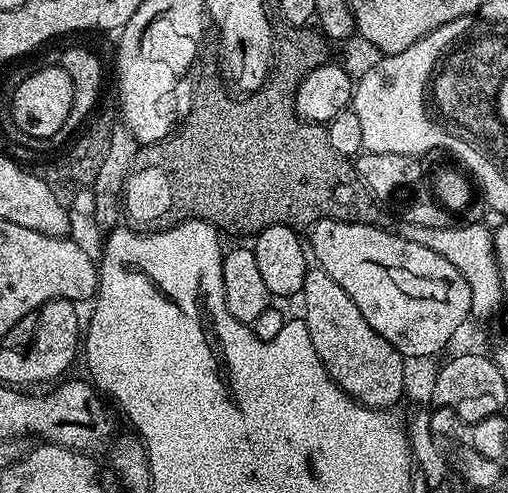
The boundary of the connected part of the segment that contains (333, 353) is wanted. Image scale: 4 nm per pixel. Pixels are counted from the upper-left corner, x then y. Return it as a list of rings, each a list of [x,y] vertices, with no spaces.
[[[320,268],[306,269],[299,301],[305,305],[303,320],[311,332],[311,344],[327,368],[329,378],[362,406],[393,408],[405,390],[406,359],[390,342],[383,340],[359,312],[355,300]]]

